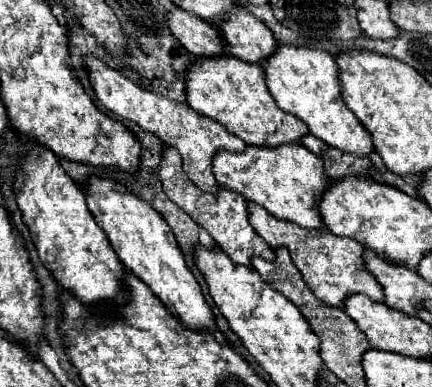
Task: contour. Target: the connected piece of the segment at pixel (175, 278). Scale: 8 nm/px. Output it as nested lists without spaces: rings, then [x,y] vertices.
[[[91,177],[85,185],[85,195],[89,211],[93,213],[97,225],[105,231],[121,263],[129,271],[133,271],[187,329],[215,333],[215,315],[203,297],[201,285],[187,267],[187,261],[181,253],[181,247],[177,247],[173,231],[161,219],[161,215],[147,201],[141,201],[133,193],[111,191],[109,179]]]

